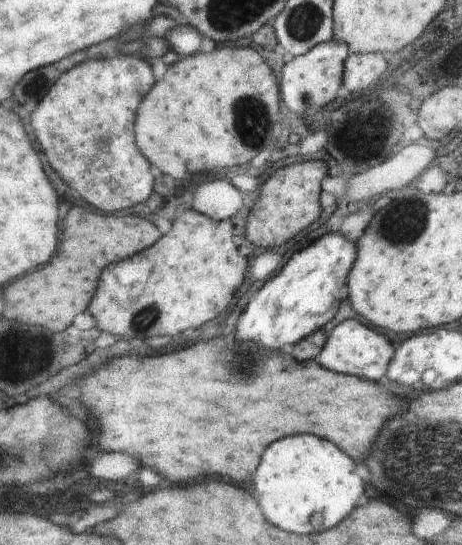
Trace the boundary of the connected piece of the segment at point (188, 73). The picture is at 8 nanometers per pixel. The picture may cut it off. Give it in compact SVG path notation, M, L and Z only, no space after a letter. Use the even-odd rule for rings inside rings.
M216 47L210 52L199 52L195 55L184 56L181 60L167 66L167 71L163 75L163 79L159 79L153 89L147 93L147 97L141 101L139 111L137 111L137 121L135 121L135 137L137 137L137 145L141 149L141 153L145 155L155 167L159 167L163 173L172 178L183 180L197 175L201 169L205 167L235 167L235 165L245 165L255 159L257 153L261 153L263 149L273 146L275 139L275 126L284 122L284 118L279 112L279 94L280 87L277 85L277 80L273 71L267 64L267 60L258 52L248 47Z

